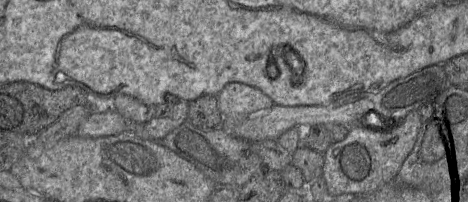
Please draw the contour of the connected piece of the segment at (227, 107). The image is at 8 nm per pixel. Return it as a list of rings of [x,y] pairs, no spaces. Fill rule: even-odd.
[[[230,82],[217,95],[223,119],[239,121],[249,115],[270,109],[274,102],[260,89],[240,82]]]

